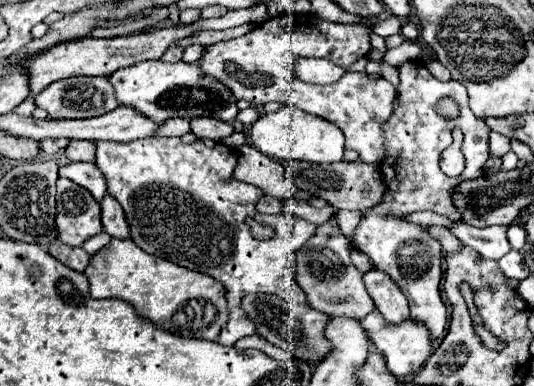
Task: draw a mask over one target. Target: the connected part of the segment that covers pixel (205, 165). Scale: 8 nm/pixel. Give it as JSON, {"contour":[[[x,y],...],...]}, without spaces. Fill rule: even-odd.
{"contour":[[[143,138],[135,142],[97,142],[97,158],[95,164],[103,172],[111,196],[123,206],[127,224],[131,228],[131,240],[145,252],[171,260],[179,266],[185,266],[195,272],[203,272],[225,288],[227,308],[229,308],[229,322],[221,330],[217,342],[223,346],[233,346],[239,338],[249,336],[255,332],[255,324],[245,320],[245,314],[239,306],[241,298],[249,292],[265,292],[275,294],[283,300],[305,300],[303,290],[295,280],[295,252],[315,234],[317,226],[285,214],[275,216],[257,216],[255,214],[255,200],[261,196],[261,190],[233,180],[237,154],[233,148],[225,144],[215,144],[207,148],[201,140],[195,144],[183,144],[179,138]],[[247,218],[255,218],[261,224],[273,228],[273,238],[255,240],[251,236],[251,228],[247,226]]]}

